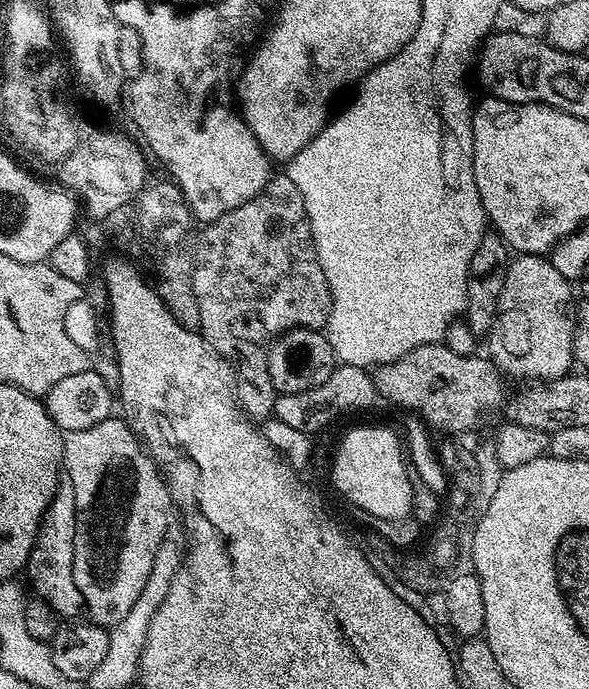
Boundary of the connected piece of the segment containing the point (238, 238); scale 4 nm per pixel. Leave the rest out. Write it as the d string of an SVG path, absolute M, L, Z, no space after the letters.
M276 174L258 195L250 198L250 202L223 212L217 220L209 220L203 227L194 244L192 261L200 332L217 354L231 362L236 372L234 395L240 407L253 421L263 422L273 415L278 395L270 382L268 345L297 326L323 329L332 309L330 286L312 244L312 227L308 224L304 195L286 174Z

